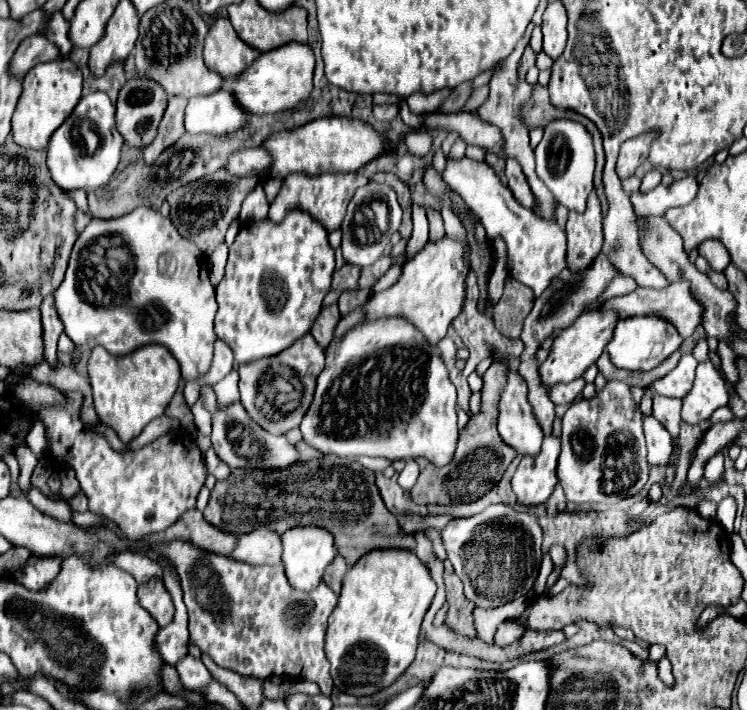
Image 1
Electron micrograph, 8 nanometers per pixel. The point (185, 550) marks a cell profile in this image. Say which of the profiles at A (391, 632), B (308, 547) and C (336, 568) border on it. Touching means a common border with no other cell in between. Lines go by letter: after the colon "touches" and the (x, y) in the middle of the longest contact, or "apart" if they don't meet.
A: touches (323, 643)
B: touches (294, 586)
C: touches (330, 587)

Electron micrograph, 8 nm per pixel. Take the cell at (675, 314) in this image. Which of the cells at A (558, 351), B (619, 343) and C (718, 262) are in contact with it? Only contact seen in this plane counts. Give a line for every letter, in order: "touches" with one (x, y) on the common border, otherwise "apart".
A: touches (612, 309)
B: touches (659, 316)
C: apart

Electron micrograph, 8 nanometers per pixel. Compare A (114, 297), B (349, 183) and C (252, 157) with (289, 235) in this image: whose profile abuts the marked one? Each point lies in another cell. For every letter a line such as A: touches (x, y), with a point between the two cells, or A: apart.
A: touches (215, 313)
B: touches (299, 210)
C: apart

